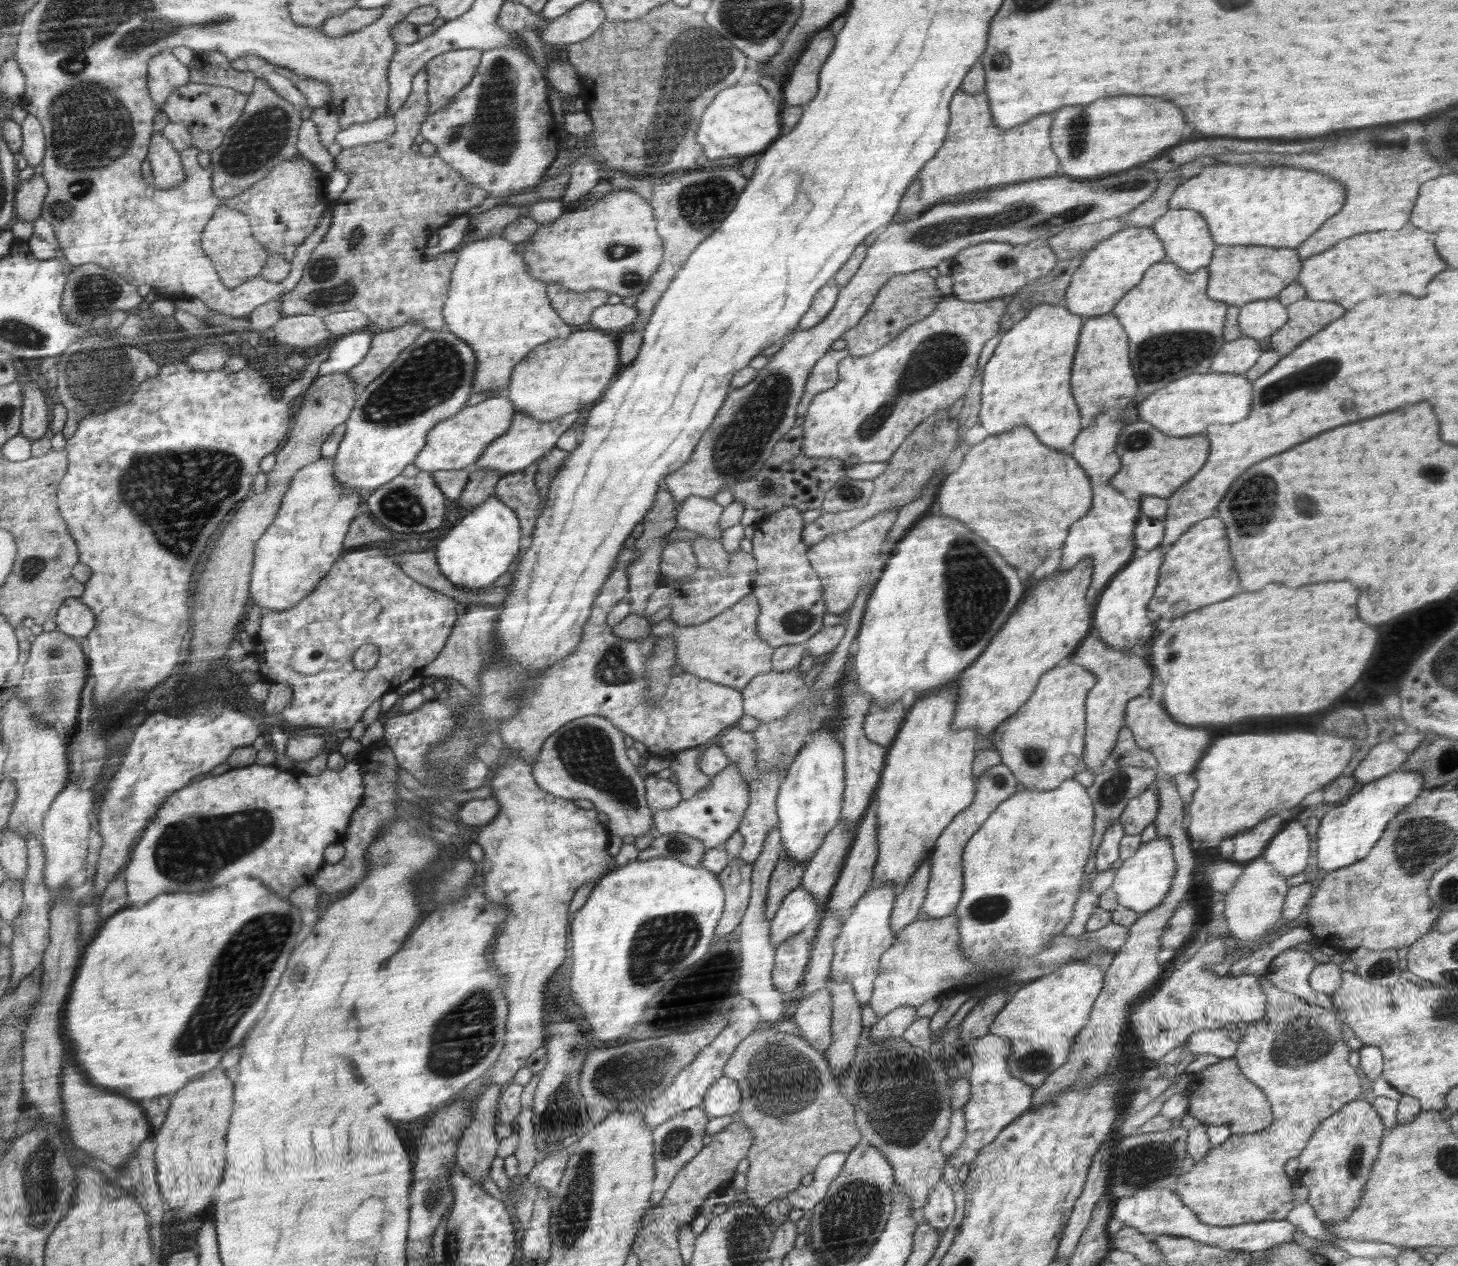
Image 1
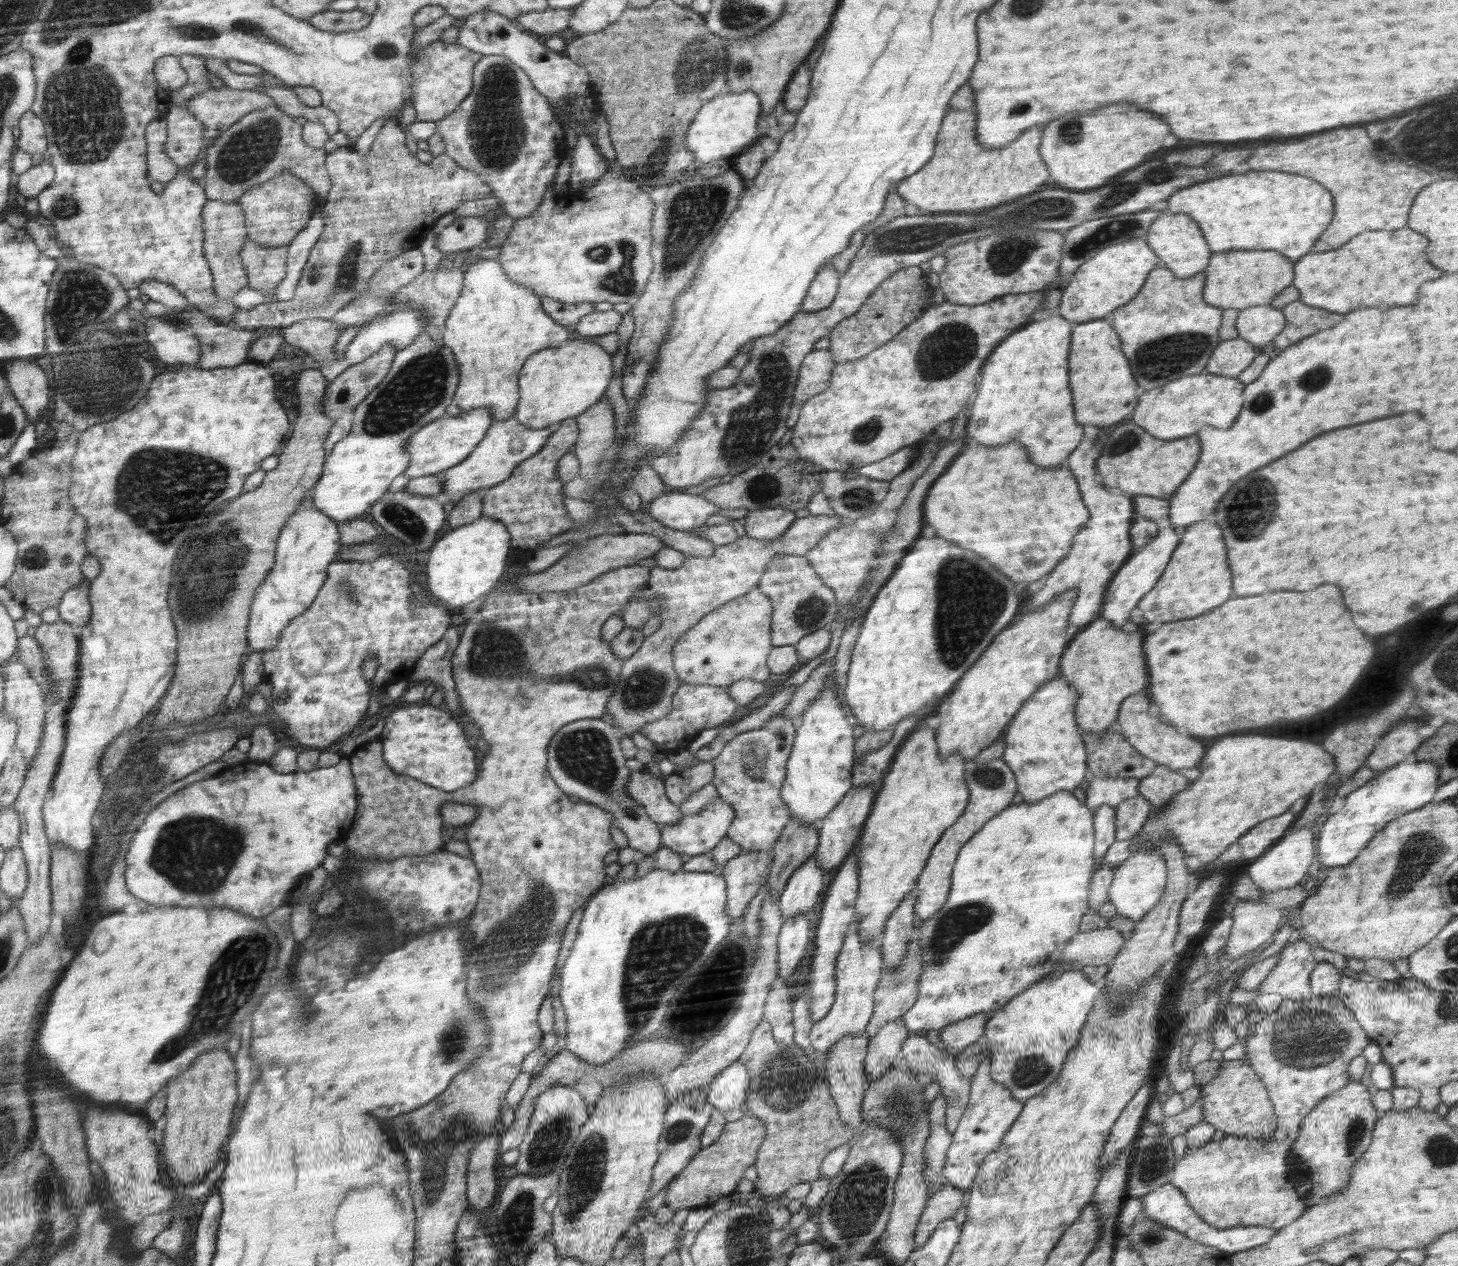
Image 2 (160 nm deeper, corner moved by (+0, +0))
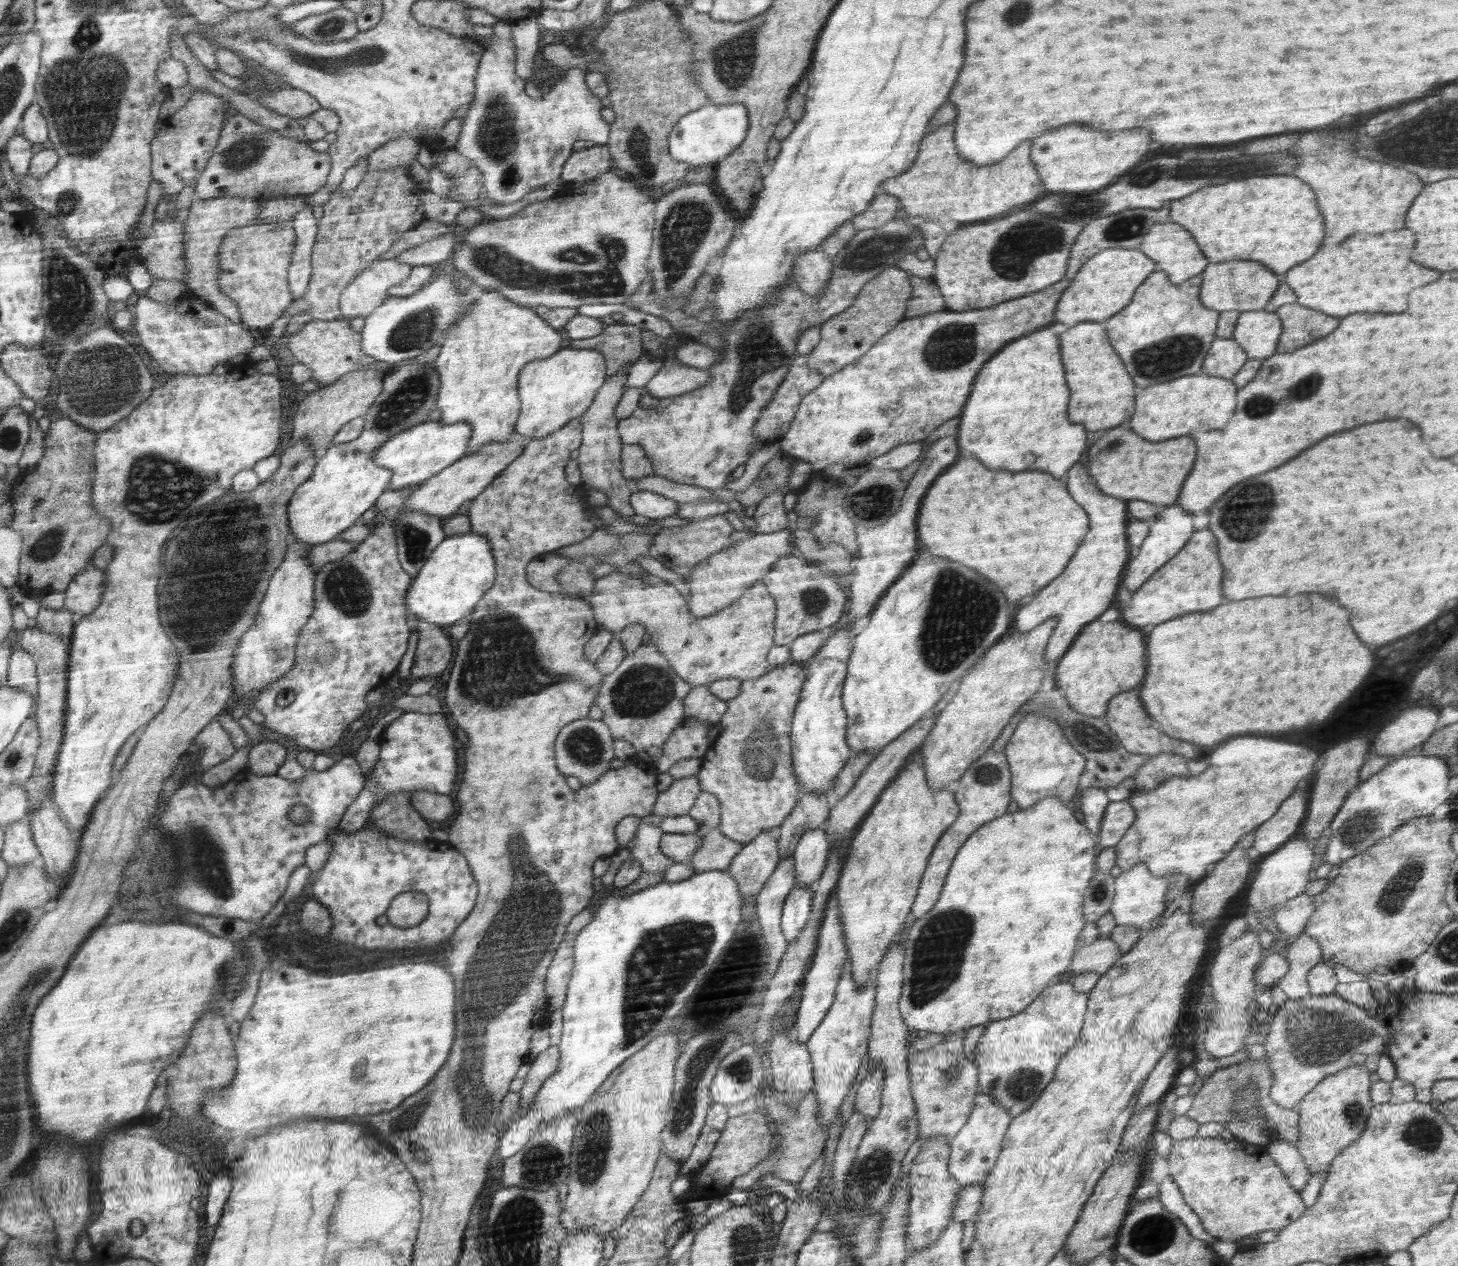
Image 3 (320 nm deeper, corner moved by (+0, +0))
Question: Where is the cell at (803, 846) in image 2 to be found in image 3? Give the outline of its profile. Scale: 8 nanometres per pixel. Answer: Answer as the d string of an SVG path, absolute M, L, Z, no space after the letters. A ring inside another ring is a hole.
M802 792L800 804L791 814L783 820L783 823L776 828L780 844L780 860L793 858L793 852L799 843L801 836L809 830L818 826L823 826L829 818L832 801L829 794L812 794L812 792Z

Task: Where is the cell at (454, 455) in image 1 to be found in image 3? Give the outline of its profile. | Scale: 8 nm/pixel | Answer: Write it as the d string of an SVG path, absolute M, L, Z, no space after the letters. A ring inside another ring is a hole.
M428 420L415 427L407 428L398 435L392 435L386 443L382 443L373 452L373 460L382 468L392 471L388 490L402 490L426 482L458 459L462 459L467 454L471 432L471 424L467 422L442 424Z

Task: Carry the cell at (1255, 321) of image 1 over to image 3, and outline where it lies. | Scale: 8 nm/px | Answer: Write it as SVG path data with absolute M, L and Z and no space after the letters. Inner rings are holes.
M1249 311L1238 317L1233 339L1249 359L1267 359L1277 353L1281 334L1282 323L1275 312Z

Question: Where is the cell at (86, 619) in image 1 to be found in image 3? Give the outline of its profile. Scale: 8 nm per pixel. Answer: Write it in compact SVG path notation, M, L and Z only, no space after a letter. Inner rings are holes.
M92 564L84 567L64 591L63 608L82 616L90 614L103 600L105 580L107 574L104 570L97 569Z

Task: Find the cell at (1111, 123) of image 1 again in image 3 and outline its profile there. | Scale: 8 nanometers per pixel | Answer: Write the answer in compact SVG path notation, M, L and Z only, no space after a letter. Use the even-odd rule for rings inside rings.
M1078 124L1060 126L1033 140L1030 160L1036 167L1044 192L1086 192L1114 184L1118 174L1124 174L1142 160L1152 142L1148 130L1104 134Z

